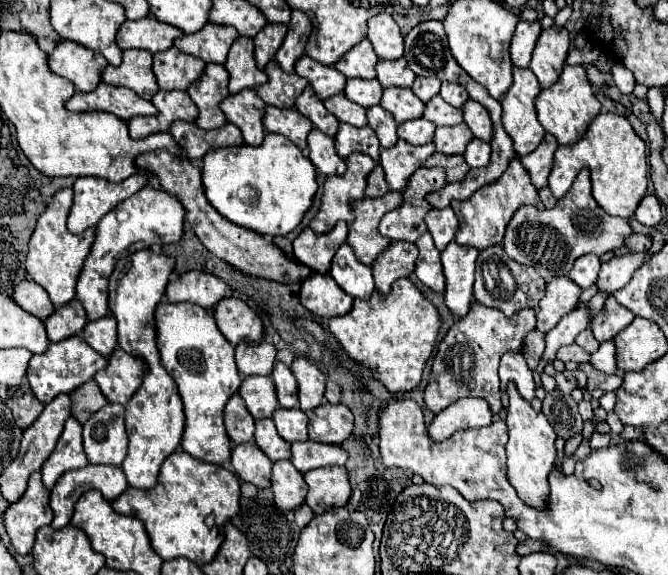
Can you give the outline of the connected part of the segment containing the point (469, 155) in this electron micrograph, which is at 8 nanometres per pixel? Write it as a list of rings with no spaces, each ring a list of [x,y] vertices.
[[[472,139],[466,147],[464,157],[470,167],[486,167],[486,163],[490,161],[490,145],[480,139]]]

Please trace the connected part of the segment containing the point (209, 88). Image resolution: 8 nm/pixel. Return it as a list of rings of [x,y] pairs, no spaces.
[[[208,63],[202,79],[198,79],[198,83],[192,83],[188,87],[192,101],[200,109],[200,115],[196,119],[198,127],[218,129],[228,123],[226,115],[220,109],[220,103],[230,95],[228,81],[230,81],[230,75],[224,65]]]

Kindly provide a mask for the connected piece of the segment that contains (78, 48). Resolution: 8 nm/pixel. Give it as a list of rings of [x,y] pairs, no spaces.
[[[60,41],[58,47],[48,55],[50,71],[66,77],[76,85],[76,91],[88,93],[98,87],[102,81],[102,71],[108,61],[96,51],[82,49],[82,45],[72,41]]]

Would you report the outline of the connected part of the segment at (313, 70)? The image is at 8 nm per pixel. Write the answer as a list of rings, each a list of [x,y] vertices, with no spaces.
[[[308,55],[298,59],[296,73],[300,77],[308,79],[308,83],[312,85],[312,89],[320,101],[342,93],[346,87],[346,77],[340,71],[336,71],[334,67],[326,67],[322,63],[310,59]]]

